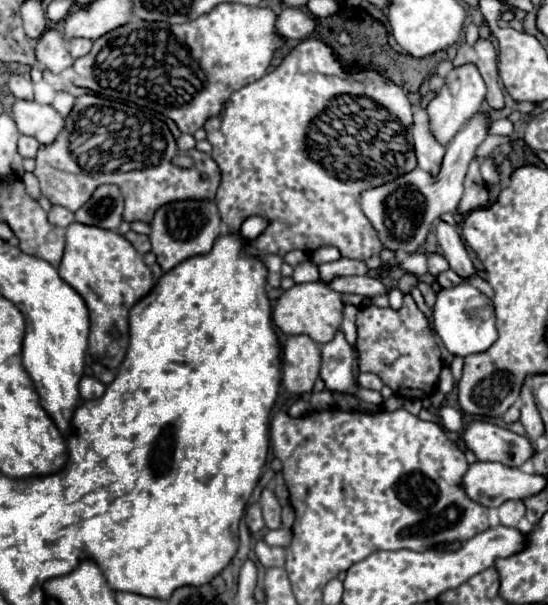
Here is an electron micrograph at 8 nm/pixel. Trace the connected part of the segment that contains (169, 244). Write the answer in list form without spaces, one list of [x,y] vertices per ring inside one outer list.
[[[177,200],[161,206],[151,222],[149,238],[153,254],[157,256],[163,272],[169,272],[173,266],[177,266],[189,256],[207,254],[213,248],[215,238],[219,236],[219,226],[221,218],[213,200]]]

